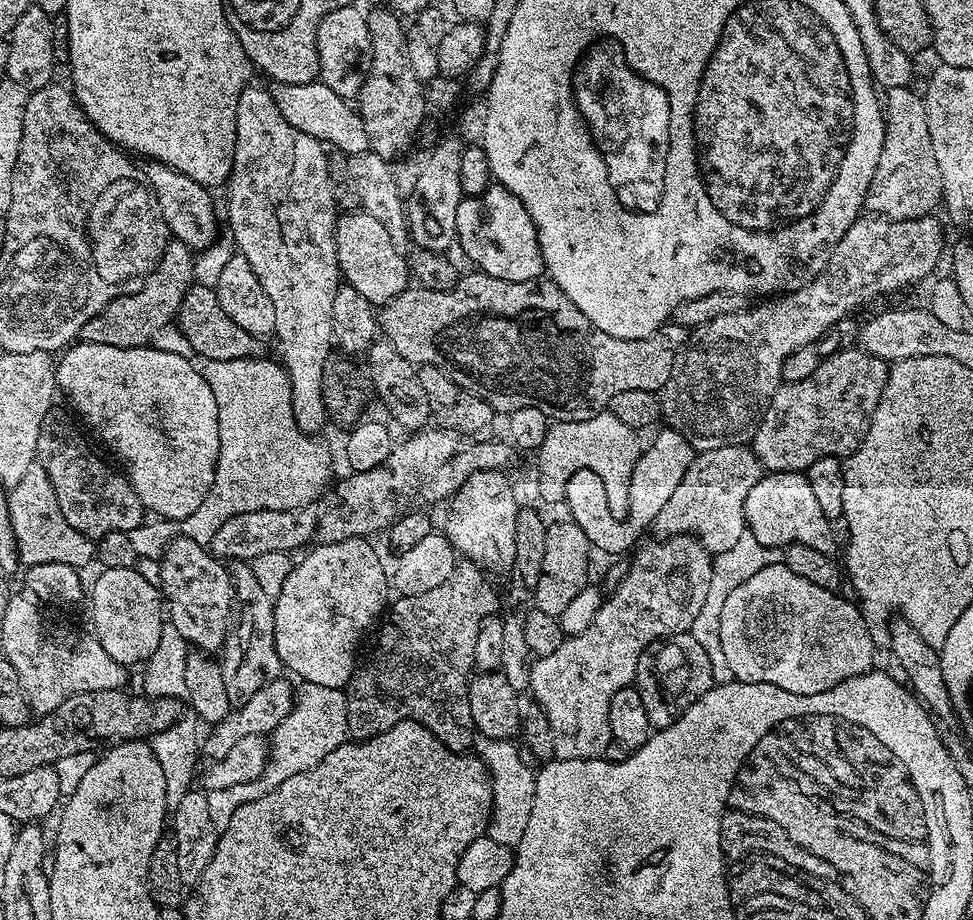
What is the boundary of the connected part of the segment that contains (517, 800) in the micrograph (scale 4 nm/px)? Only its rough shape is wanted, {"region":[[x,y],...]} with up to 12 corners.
{"region":[[509,740],[479,741],[492,780],[486,835],[515,849],[536,778]]}

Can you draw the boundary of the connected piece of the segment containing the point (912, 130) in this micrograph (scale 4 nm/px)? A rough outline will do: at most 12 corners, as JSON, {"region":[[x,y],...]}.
{"region":[[887,89],[864,208],[935,213],[944,195],[924,102]]}

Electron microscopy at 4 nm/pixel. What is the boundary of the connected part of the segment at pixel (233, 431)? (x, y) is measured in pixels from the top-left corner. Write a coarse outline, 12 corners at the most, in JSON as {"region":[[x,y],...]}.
{"region":[[275,359],[203,365],[218,406],[210,494],[179,535],[302,508],[327,450],[294,422]]}

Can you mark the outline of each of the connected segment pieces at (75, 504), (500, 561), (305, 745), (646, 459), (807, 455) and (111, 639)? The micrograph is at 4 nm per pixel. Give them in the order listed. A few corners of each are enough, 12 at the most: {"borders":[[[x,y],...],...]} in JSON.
{"borders":[[[59,410],[36,460],[62,518],[93,542],[145,523],[123,471]],[[499,469],[475,471],[440,526],[483,570],[512,568],[520,513]],[[301,683],[254,782],[207,793],[223,830],[238,806],[349,739],[347,695]],[[662,428],[641,451],[628,486],[616,558],[655,523],[694,453]],[[848,346],[781,383],[750,436],[761,469],[855,452],[889,365]],[[136,568],[90,584],[91,631],[125,666],[162,639],[161,589]]]}

